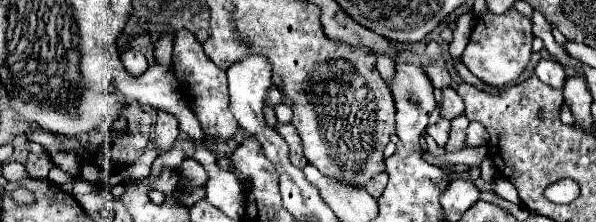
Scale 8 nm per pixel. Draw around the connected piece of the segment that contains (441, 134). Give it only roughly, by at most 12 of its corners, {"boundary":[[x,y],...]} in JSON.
{"boundary":[[440,117],[426,133],[434,137],[438,147],[446,145],[450,121]]}

